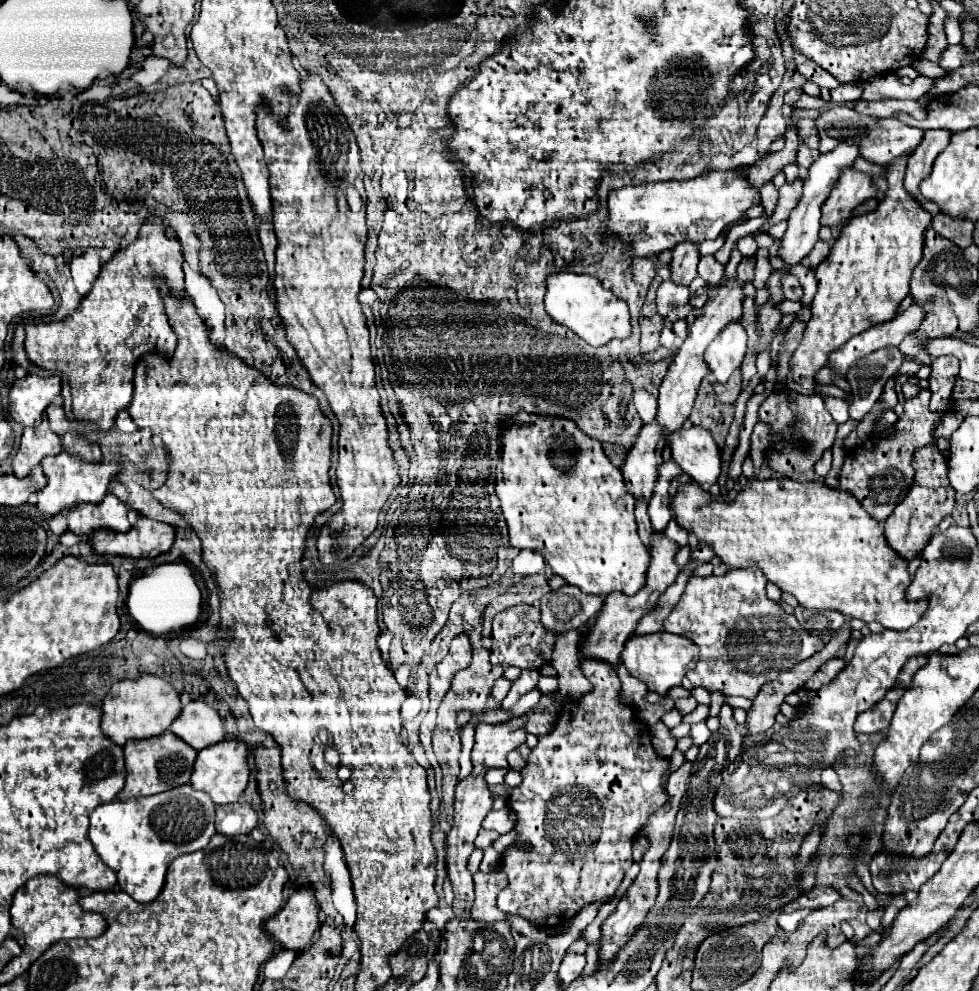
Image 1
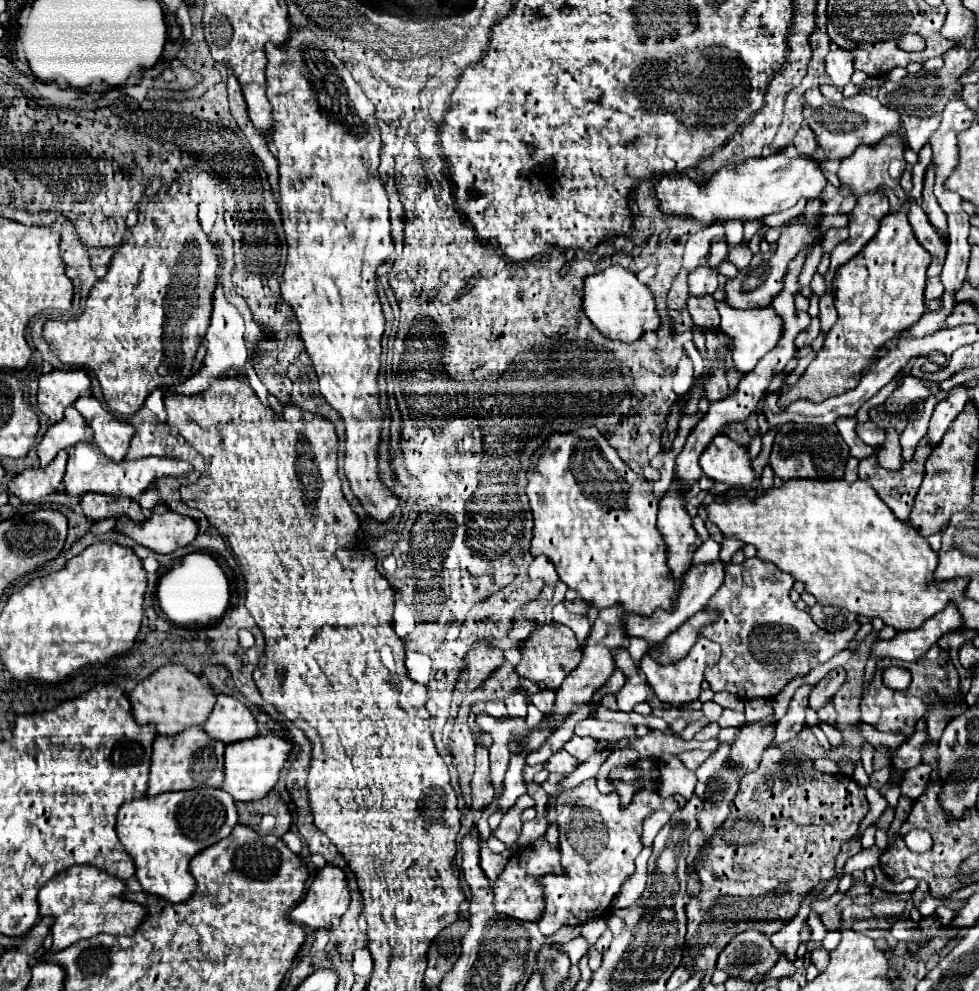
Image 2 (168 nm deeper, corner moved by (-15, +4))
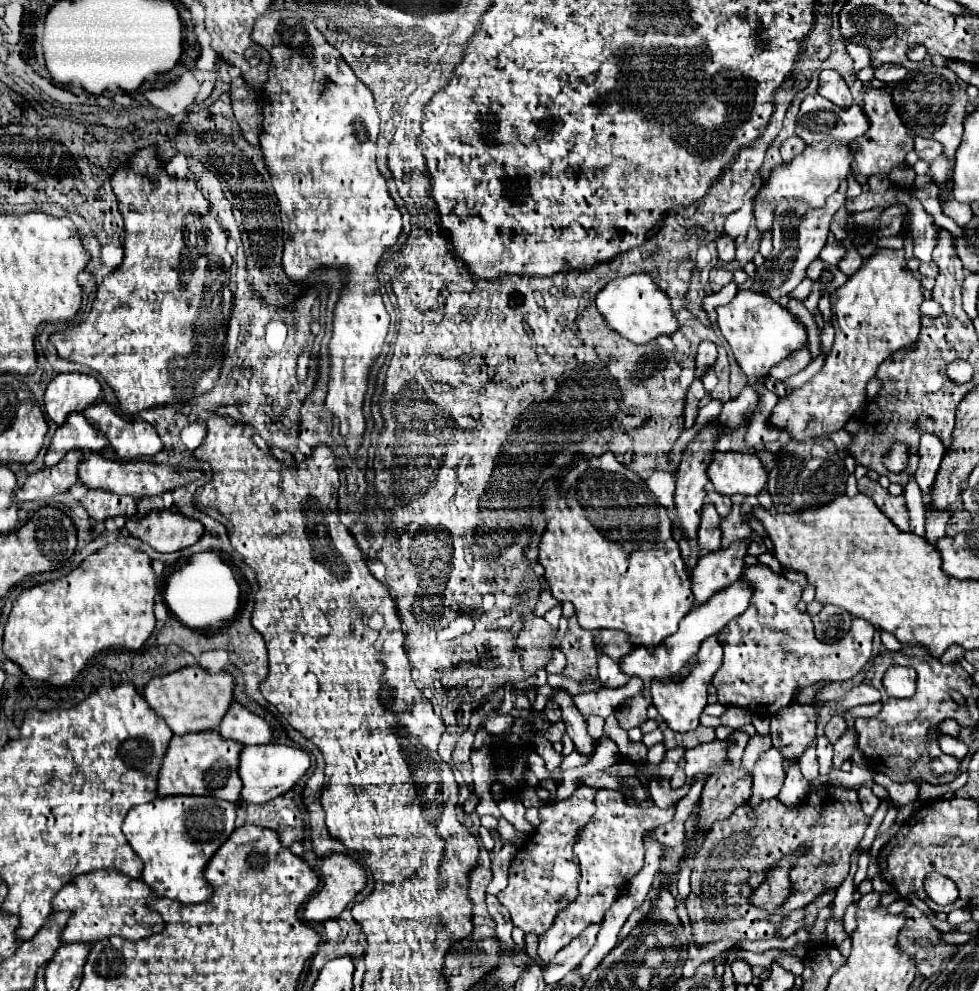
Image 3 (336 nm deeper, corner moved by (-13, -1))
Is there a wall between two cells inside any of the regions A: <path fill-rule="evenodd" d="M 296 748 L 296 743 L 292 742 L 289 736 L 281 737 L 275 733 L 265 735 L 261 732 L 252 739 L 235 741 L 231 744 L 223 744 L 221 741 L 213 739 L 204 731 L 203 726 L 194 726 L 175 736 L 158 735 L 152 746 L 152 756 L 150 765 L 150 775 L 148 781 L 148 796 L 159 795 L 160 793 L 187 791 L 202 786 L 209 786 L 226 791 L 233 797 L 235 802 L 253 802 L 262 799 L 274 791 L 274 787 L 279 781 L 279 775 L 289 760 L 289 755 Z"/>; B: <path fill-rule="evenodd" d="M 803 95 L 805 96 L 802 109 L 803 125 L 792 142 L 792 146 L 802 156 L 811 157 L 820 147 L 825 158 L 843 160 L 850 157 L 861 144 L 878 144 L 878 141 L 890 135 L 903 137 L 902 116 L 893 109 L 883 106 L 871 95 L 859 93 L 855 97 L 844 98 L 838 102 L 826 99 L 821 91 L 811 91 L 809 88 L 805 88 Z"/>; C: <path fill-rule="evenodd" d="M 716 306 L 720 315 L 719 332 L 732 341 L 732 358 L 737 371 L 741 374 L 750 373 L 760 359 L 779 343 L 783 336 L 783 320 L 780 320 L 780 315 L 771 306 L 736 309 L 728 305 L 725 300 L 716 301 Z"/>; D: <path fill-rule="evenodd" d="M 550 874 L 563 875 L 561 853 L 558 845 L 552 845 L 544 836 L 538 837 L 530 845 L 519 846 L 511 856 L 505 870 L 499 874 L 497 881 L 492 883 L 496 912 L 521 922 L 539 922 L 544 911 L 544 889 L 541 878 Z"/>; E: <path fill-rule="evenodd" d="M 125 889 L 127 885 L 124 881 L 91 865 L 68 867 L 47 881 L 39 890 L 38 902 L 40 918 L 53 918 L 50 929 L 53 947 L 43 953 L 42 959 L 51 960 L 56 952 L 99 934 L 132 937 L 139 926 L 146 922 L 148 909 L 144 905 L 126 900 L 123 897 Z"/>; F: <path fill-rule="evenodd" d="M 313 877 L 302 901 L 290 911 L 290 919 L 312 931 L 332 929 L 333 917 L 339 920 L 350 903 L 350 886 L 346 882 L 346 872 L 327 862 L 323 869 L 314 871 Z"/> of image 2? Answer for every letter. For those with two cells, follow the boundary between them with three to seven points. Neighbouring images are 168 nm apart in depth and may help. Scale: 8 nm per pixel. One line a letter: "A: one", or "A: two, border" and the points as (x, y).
A: two, border (226, 744), (223, 749), (222, 787)
B: two, border (803, 125), (805, 124), (813, 133), (818, 146)
C: one
D: one
E: one
F: one

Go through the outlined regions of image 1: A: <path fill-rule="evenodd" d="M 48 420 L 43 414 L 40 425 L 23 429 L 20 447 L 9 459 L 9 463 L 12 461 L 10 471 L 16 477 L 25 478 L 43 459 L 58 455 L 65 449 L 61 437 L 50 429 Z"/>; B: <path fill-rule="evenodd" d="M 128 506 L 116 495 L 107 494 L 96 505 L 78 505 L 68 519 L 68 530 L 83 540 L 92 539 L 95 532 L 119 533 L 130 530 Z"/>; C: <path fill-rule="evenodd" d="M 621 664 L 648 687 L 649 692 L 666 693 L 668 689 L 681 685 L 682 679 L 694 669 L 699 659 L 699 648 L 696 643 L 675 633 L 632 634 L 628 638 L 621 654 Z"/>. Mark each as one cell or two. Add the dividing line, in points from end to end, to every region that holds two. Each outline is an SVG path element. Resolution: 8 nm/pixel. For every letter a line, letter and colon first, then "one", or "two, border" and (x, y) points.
A: one
B: one
C: one

